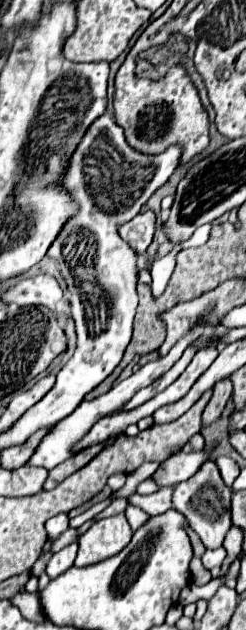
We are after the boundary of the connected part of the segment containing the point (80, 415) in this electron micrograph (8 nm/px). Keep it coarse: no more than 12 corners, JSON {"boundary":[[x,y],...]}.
{"boundary":[[204,325],[166,357],[142,365],[108,393],[82,401],[50,429],[28,465],[54,469],[96,421],[132,399],[178,361]]}

